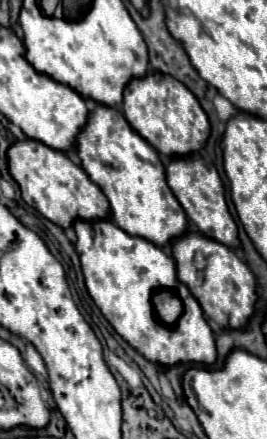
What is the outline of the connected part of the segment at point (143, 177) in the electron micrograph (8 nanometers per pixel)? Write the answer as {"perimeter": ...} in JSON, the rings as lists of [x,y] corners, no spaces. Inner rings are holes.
{"perimeter":[[[96,104],[78,132],[74,148],[80,158],[80,166],[100,186],[110,202],[110,220],[124,228],[124,232],[146,238],[156,246],[166,246],[172,236],[180,236],[180,232],[188,228],[184,208],[166,184],[158,152],[128,124],[120,110]]]}

